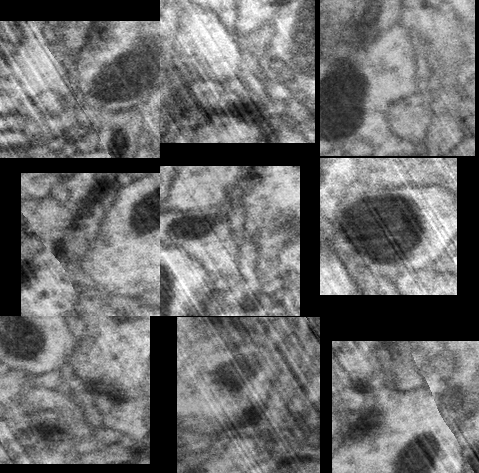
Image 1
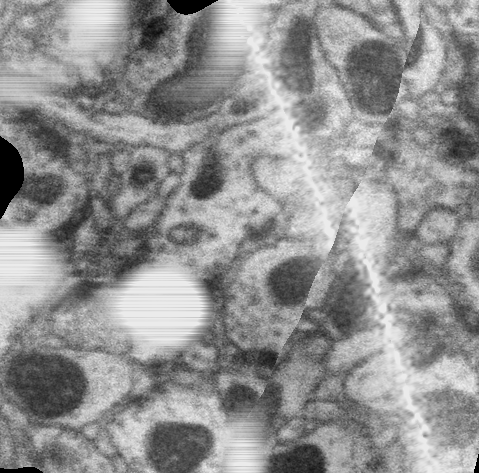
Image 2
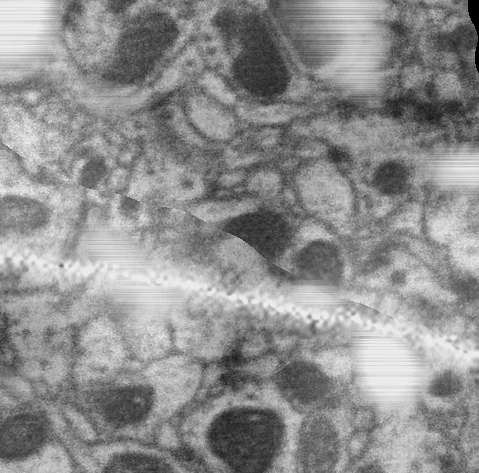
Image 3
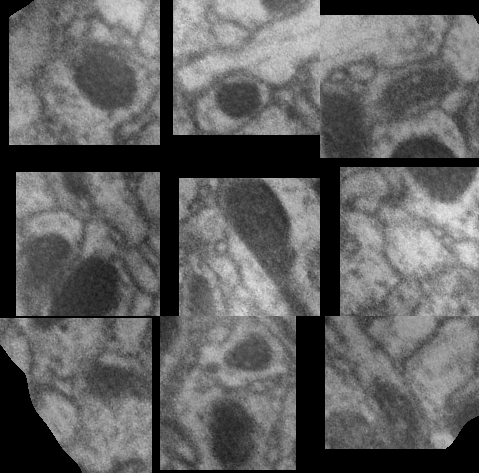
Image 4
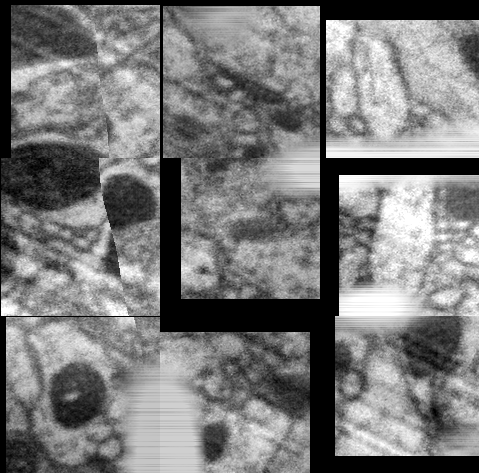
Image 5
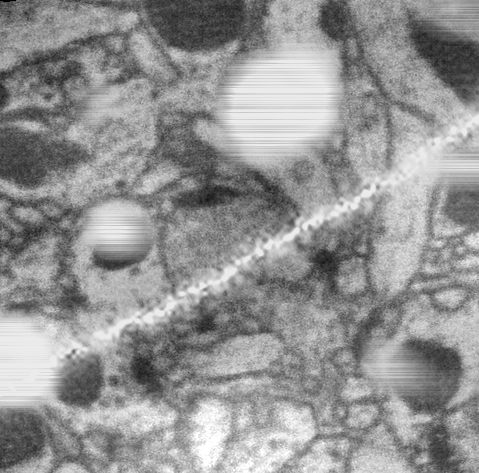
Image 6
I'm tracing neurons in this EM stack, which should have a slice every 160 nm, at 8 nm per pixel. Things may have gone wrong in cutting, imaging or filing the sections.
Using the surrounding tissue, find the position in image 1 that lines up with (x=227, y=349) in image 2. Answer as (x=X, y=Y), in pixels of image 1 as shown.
(x=97, y=309)

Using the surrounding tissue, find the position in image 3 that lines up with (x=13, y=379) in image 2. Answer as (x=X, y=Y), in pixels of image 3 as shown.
(x=77, y=403)

